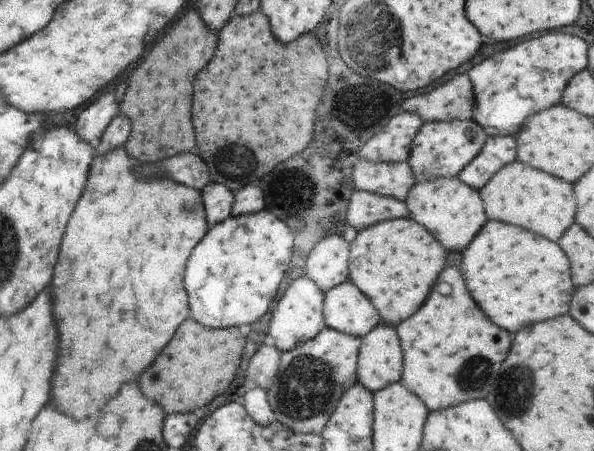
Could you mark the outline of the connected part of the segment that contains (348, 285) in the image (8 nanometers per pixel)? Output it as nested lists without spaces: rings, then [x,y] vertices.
[[[350,280],[324,292],[323,320],[327,328],[357,338],[382,322],[371,301]]]

